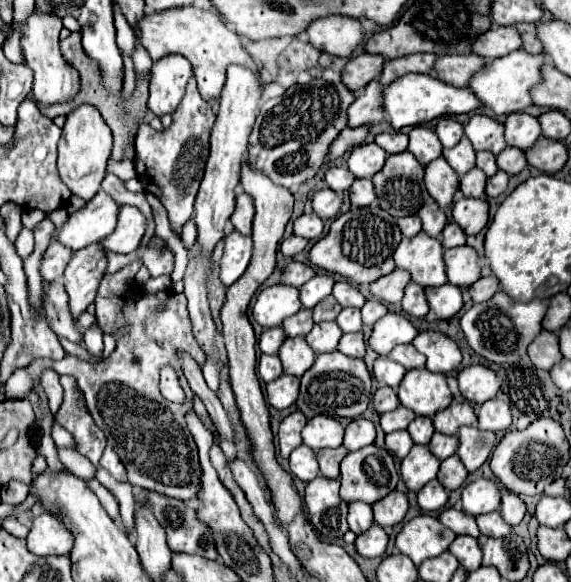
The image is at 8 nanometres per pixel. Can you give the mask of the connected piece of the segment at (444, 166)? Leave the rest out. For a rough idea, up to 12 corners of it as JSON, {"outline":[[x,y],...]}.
{"outline":[[445,157],[425,167],[425,187],[439,207],[451,205],[459,177]]}

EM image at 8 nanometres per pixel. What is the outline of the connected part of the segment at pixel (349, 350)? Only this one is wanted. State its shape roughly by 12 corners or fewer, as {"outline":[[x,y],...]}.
{"outline":[[363,333],[341,337],[341,353],[349,357],[365,357]]}

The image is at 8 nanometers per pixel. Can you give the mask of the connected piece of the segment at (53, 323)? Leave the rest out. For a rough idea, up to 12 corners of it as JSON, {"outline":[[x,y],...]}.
{"outline":[[49,283],[45,317],[59,337],[77,345],[83,333],[69,311],[65,287]]}

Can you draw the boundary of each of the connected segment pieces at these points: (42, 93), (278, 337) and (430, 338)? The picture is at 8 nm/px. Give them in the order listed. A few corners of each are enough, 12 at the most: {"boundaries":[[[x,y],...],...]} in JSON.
{"boundaries":[[[31,15],[21,27],[41,107],[79,93],[79,73],[59,49],[61,19]],[[281,327],[263,331],[259,349],[275,355],[285,339]],[[437,331],[419,333],[413,345],[427,369],[449,373],[461,363],[457,343]]]}

